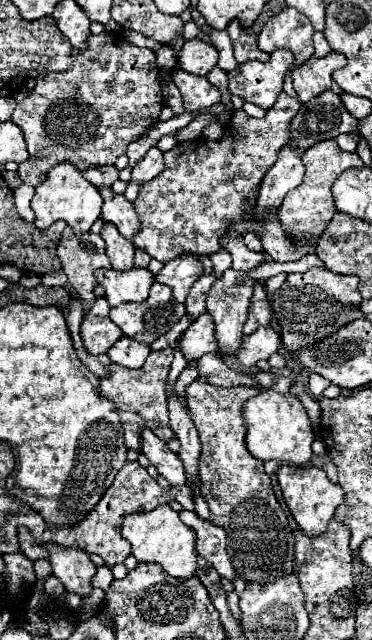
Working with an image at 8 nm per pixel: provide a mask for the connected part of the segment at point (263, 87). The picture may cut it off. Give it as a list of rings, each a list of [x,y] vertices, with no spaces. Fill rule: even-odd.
[[[286,49],[274,51],[270,61],[248,61],[228,73],[228,89],[262,109],[270,109],[282,91],[284,73],[292,67],[294,55]]]

